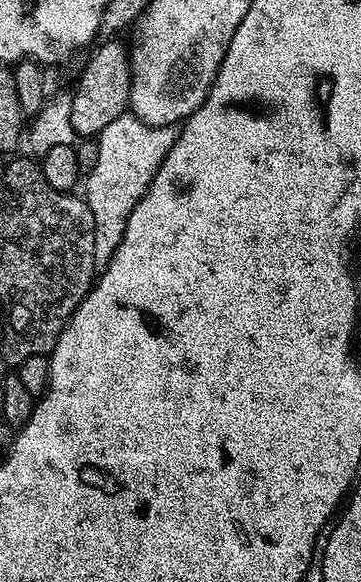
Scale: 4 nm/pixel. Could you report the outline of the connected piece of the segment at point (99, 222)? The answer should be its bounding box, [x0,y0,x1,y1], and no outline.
[85,112,179,267]

